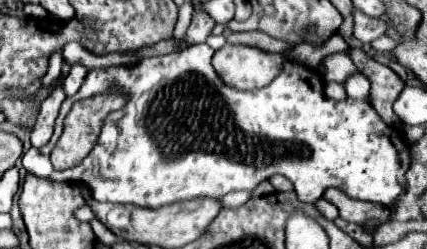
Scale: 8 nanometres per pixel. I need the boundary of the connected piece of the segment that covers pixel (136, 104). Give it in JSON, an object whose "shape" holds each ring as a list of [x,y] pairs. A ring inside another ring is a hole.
{"shape":[[[201,43],[191,45],[187,51],[147,57],[131,69],[107,67],[89,71],[81,89],[63,101],[51,141],[43,145],[43,149],[31,147],[23,155],[23,167],[39,177],[81,183],[91,189],[91,197],[95,201],[131,203],[149,209],[195,197],[221,199],[231,191],[251,191],[275,173],[285,175],[293,183],[295,193],[303,203],[315,203],[329,187],[343,191],[351,199],[381,203],[385,207],[391,207],[401,199],[407,187],[405,173],[411,161],[409,149],[397,131],[381,121],[369,99],[329,99],[323,93],[319,71],[307,69],[295,61],[285,61],[285,71],[281,71],[267,87],[239,91],[219,79],[211,65],[211,57],[213,49],[207,43]],[[107,89],[117,89],[127,95],[127,105],[107,115],[95,147],[77,167],[55,171],[49,161],[49,153],[63,133],[63,119],[71,105],[79,99],[107,93]]]}

